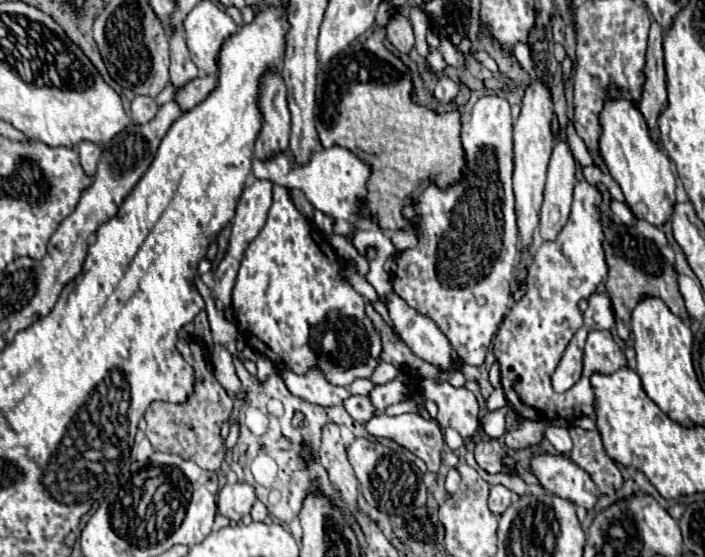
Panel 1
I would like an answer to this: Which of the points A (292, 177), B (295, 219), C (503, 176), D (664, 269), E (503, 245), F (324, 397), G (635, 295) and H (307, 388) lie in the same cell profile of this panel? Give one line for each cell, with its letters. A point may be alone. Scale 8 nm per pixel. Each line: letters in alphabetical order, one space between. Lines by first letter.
A
B
C E
D G
F H

